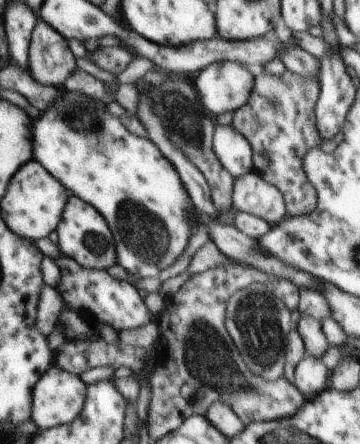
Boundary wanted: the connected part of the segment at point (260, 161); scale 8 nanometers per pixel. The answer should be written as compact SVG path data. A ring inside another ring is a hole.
M287 69L282 75L275 76L264 70L262 74L254 77L254 90L249 101L234 111L232 126L242 133L253 147L253 171L281 191L288 216L307 215L317 205L317 192L305 173L303 158L310 149L319 148L323 140L316 126L315 106L319 96L320 83L317 76L300 76Z

